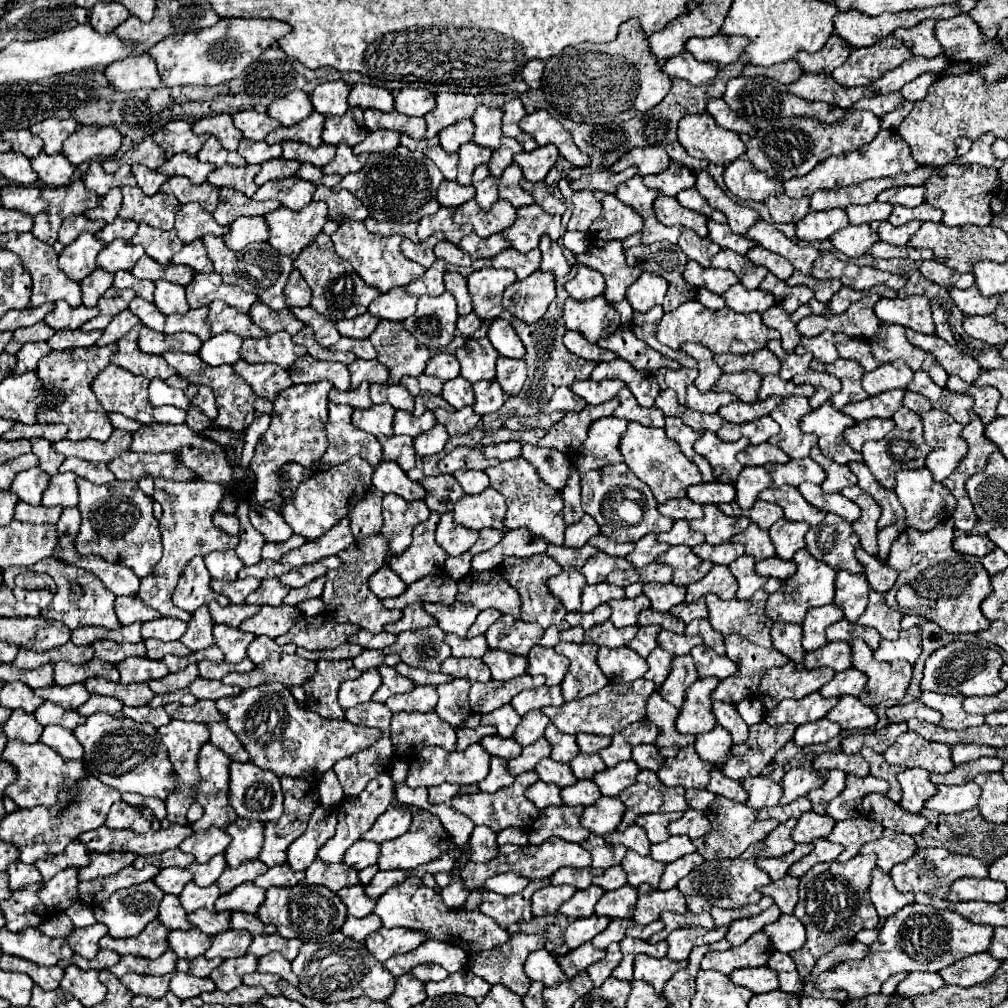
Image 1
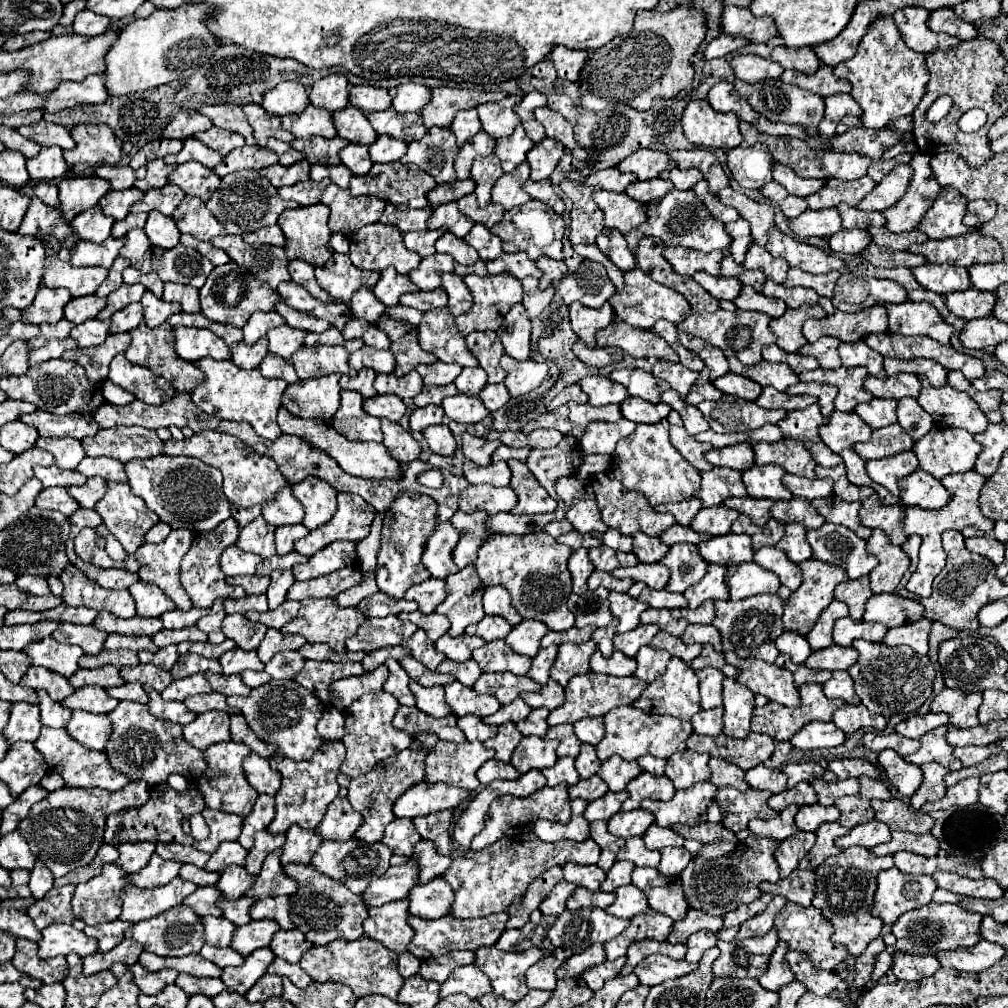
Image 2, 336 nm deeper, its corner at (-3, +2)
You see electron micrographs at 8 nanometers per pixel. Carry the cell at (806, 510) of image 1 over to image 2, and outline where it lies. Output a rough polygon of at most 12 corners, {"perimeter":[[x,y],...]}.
{"perimeter":[[805,498],[775,502],[771,516],[807,530],[825,522]]}

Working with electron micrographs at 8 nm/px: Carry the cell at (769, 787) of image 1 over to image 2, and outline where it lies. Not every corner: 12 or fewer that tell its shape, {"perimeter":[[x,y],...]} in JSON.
{"perimeter":[[757,766],[745,772],[745,782],[771,794],[783,792],[787,776],[781,770]]}

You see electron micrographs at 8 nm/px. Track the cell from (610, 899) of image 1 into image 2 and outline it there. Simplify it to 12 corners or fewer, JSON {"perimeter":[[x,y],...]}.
{"perimeter":[[633,884],[615,890],[611,916],[633,918],[649,908],[645,894]]}

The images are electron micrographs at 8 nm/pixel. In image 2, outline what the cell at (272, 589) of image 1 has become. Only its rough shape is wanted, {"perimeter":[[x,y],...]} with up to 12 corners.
{"perimeter":[[273,570],[267,590],[269,610],[285,600],[295,576],[291,570]]}

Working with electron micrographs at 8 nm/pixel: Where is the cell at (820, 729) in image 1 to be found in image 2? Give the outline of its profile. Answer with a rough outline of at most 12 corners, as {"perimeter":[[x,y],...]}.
{"perimeter":[[809,722],[791,738],[801,750],[835,748],[845,734],[833,722]]}

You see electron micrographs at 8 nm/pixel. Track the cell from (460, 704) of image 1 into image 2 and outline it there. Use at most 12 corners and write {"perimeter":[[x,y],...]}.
{"perimeter":[[461,682],[445,686],[455,716],[489,716],[499,710],[491,694]]}

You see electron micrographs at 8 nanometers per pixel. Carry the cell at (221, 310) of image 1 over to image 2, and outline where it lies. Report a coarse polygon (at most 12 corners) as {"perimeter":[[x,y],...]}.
{"perimeter":[[255,312],[243,328],[243,342],[255,344],[285,324],[277,312]]}

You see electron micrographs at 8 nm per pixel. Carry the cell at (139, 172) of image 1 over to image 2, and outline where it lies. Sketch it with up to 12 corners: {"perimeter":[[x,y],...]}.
{"perimeter":[[163,160],[147,164],[147,176],[135,180],[135,188],[147,192],[169,182],[175,166]]}

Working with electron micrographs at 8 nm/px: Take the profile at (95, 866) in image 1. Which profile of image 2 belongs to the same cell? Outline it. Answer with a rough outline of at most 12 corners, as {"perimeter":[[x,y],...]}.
{"perimeter":[[155,844],[117,846],[117,864],[135,874],[155,854]]}

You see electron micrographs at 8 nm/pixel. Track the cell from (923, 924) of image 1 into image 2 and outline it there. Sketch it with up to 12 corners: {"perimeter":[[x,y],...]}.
{"perimeter":[[929,902],[893,924],[897,950],[937,954],[975,946],[981,918]]}

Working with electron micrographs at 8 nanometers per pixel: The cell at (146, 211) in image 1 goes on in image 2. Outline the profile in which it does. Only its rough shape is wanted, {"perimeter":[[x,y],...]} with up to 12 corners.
{"perimeter":[[167,184],[149,190],[131,212],[159,210],[171,216],[185,192]]}

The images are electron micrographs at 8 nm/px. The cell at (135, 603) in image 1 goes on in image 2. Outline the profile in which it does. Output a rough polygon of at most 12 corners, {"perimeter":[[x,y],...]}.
{"perimeter":[[139,580],[129,592],[137,616],[155,618],[175,608],[155,584]]}

